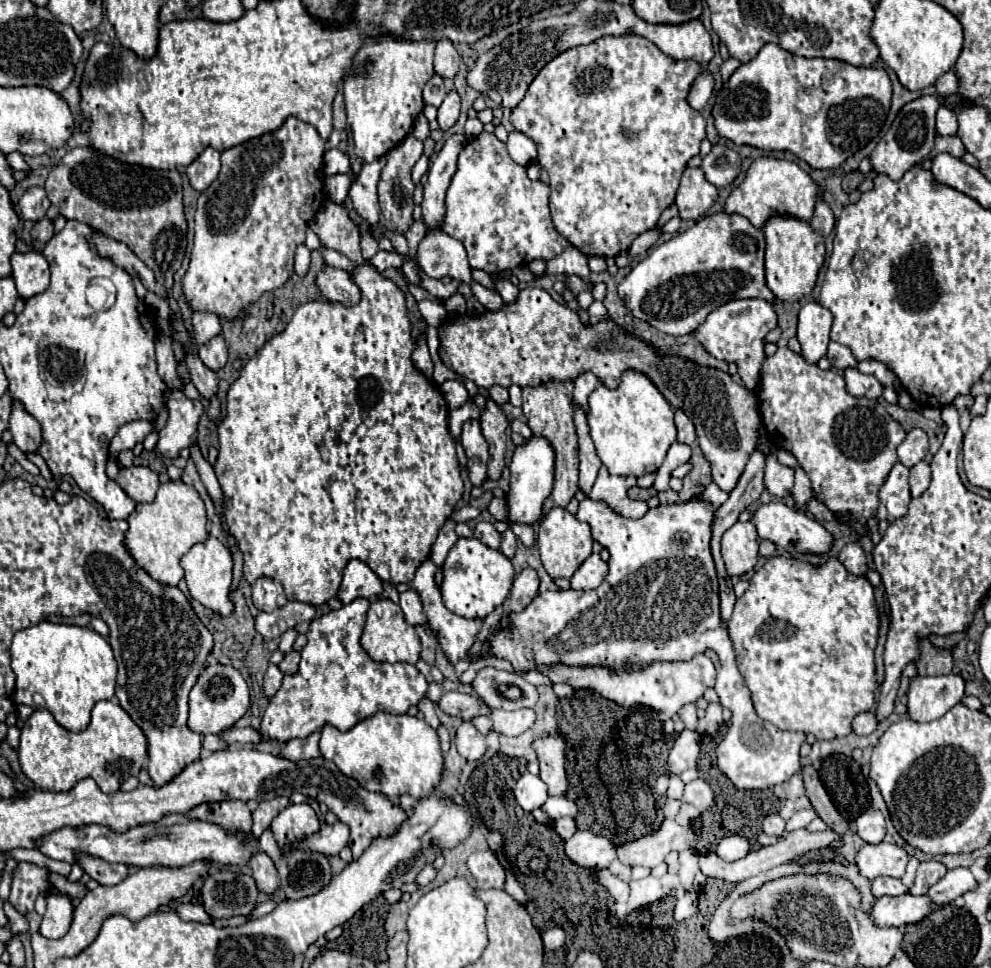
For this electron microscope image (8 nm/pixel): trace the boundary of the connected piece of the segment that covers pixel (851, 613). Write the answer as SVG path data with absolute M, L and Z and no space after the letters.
M770 557L750 579L748 591L736 601L734 613L728 621L728 635L734 645L736 653L736 663L746 679L748 689L752 691L752 701L754 709L760 719L776 725L778 729L788 729L788 731L802 731L802 733L812 733L818 739L834 739L834 737L844 737L852 733L852 719L862 713L870 711L874 705L874 689L878 687L876 683L876 669L874 669L874 649L878 641L878 609L874 601L874 589L868 583L866 577L856 577L846 571L846 567L838 559L828 559L826 565L814 567L810 563L798 561L798 559L786 559L786 557Z

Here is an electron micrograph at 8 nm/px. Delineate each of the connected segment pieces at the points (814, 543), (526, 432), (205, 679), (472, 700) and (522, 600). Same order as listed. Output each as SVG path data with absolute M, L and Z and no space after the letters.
M772 501L768 505L760 505L752 517L752 523L758 529L760 539L770 539L776 543L776 547L782 547L792 555L804 555L804 553L822 555L822 553L828 553L834 545L832 533L828 533L816 519L806 517L804 513L786 507L782 501Z
M514 419L514 421L510 423L510 427L512 427L512 441L514 441L516 445L520 445L520 441L526 441L526 439L532 435L530 427L528 427L524 421Z
M208 665L198 681L194 683L190 691L190 701L188 701L188 729L200 735L208 733L220 733L224 729L230 729L250 707L250 695L248 695L248 685L242 679L242 675L230 667L230 665Z
M450 691L438 701L440 709L448 715L458 715L462 719L472 719L476 715L490 715L492 709L478 697L478 695L468 695L468 693L458 693Z
M526 567L512 585L510 591L510 611L524 611L526 605L532 603L532 599L538 595L538 575L534 569Z

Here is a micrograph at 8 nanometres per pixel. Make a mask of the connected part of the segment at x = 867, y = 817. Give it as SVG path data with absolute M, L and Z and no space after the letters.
M866 811L856 819L856 833L866 843L880 843L886 835L886 821L880 811Z

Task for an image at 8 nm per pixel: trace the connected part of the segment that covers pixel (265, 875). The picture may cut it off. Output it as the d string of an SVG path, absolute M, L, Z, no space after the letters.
M262 851L254 853L254 857L252 857L252 861L250 861L248 865L250 865L252 877L256 879L256 885L258 885L258 889L260 889L262 893L272 895L272 893L278 891L280 879L276 877L274 861L272 861L266 853L262 853Z

